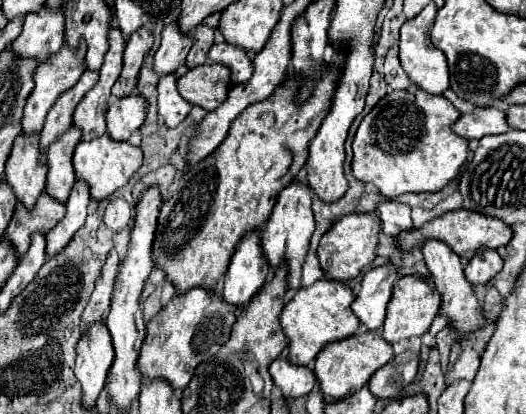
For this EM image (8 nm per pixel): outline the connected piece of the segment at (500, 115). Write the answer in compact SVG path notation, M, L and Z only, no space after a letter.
M474 108L472 114L462 114L452 130L466 140L480 140L490 134L504 134L510 130L506 114L498 108Z

